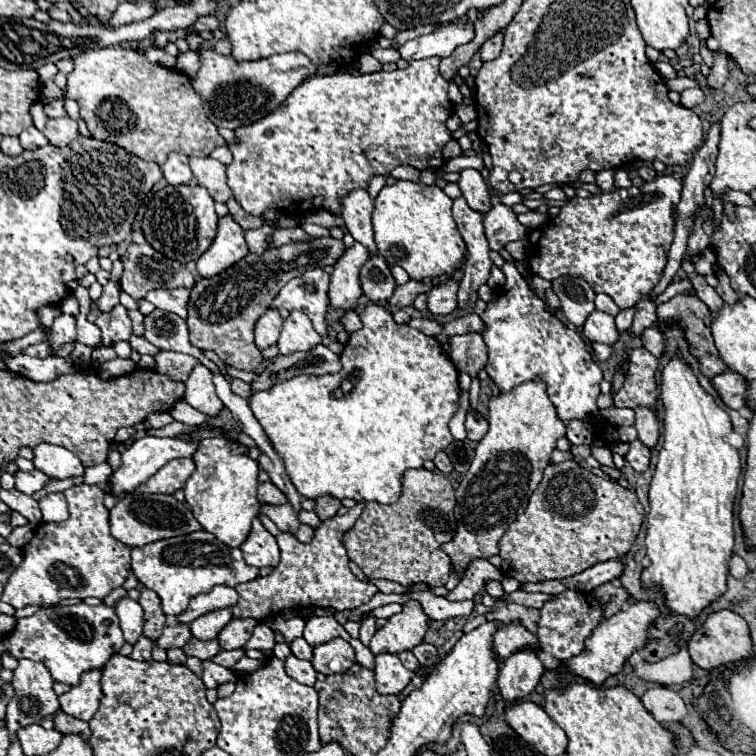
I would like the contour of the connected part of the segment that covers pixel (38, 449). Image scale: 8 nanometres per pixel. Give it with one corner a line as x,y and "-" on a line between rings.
39,444
33,448
33,454
35,454
35,460
33,460
35,468
55,480
81,476
85,472
81,460
63,446

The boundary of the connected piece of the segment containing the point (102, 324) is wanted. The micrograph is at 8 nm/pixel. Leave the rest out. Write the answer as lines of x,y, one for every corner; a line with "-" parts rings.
117,304
109,312
101,312
95,324
101,328
101,334
103,334
101,346
113,346
115,342
129,340
131,336
131,318
127,314
127,308
121,304

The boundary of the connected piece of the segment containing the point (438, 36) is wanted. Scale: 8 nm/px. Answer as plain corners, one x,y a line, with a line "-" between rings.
471,20
465,22
445,22
437,26
431,34
417,36
409,42
405,42
399,48
399,54
405,58
405,62
423,60
429,56
445,58
449,56
457,46
467,44
475,38
475,26

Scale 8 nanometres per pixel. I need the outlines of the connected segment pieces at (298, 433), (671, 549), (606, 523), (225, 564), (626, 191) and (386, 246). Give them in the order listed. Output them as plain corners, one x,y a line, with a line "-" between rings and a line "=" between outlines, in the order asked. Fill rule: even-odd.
371,302
357,314
363,328
349,334
341,352
345,366
339,372
297,376
273,386
271,392
255,392
251,396
251,410
283,458
287,474
299,494
305,498
331,494
339,500
353,498
391,504
401,494
403,472
421,468
437,450
445,450
453,442
449,422
459,410
459,372
437,338
425,336
409,324
397,324
389,308
=
681,354
671,358
661,372
661,400
665,406
665,432
649,490
651,510
647,514
645,540
649,566
643,570
641,580
645,586
657,584
665,592
667,606
673,614
695,618
727,590
729,558
733,552
733,502
741,474
741,460
739,452
727,442
727,434
733,432
731,416
701,388
697,376
=
569,460
561,464
549,464
543,472
543,482
531,494
527,510
505,530
499,540
499,556
503,558
503,576
517,578
519,582
561,580
575,576
597,562
623,558
635,542
643,522
643,506
635,492
619,486
613,480
601,478
585,470
581,464
=
207,530
159,540
143,548
131,548
131,570
145,588
159,594
163,602
163,612
173,616
183,612
193,596
209,592
213,586
235,588
237,584
249,582
259,576
257,568
245,564
239,548
223,544
221,540
217,540
215,534
=
657,176
653,182
645,182
641,188
631,186
615,192
603,192
593,198
573,198
561,207
553,219
545,222
529,234
531,242
531,268
545,280
557,280
559,276
583,278
595,294
607,294
621,308
635,308
643,294
649,294
659,282
667,264
667,252
673,242
673,206
681,196
681,180
673,176
=
397,180
391,186
383,186
379,196
375,198
373,230
375,230
377,252
385,260
389,260
389,264
401,266
409,274
409,278
421,280
439,274
453,274
465,262
467,248
451,216
451,198
439,186
427,186
421,182
403,182
403,180

